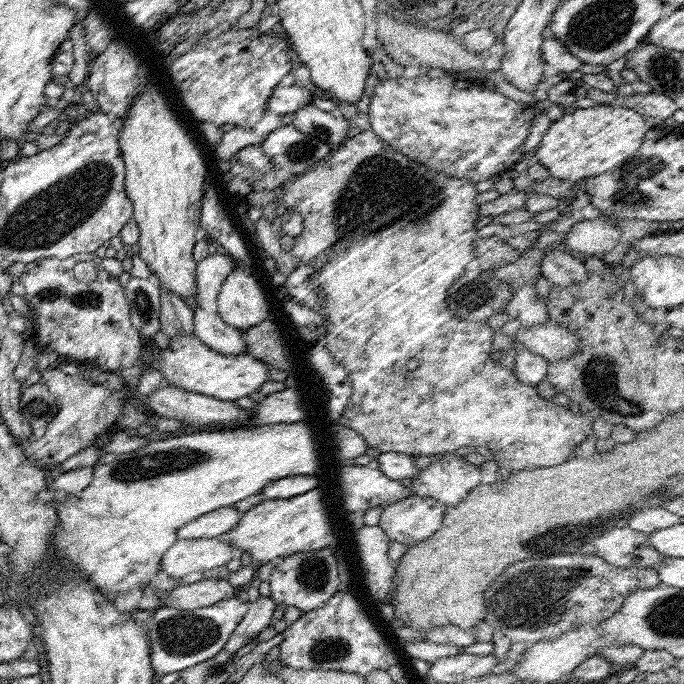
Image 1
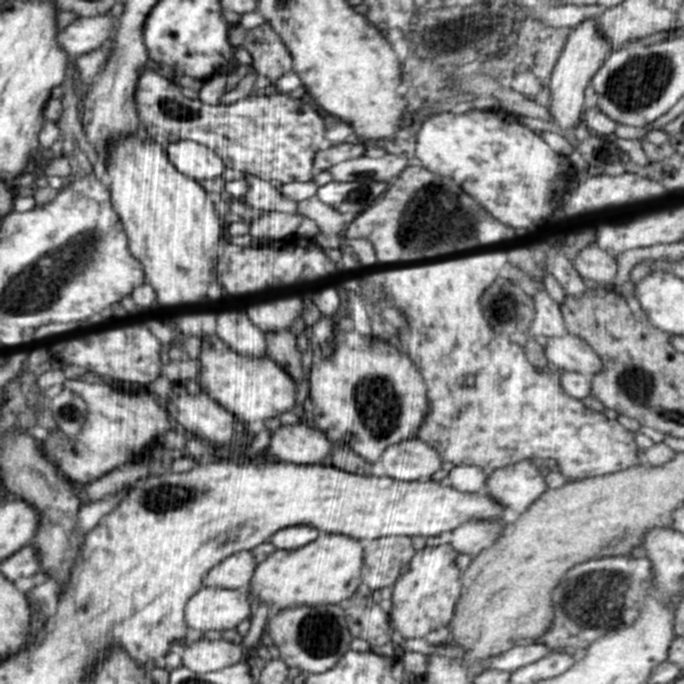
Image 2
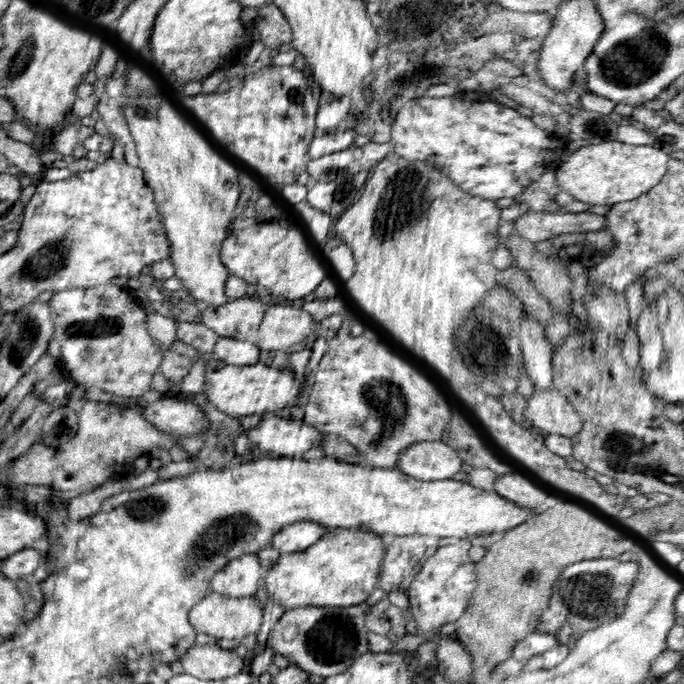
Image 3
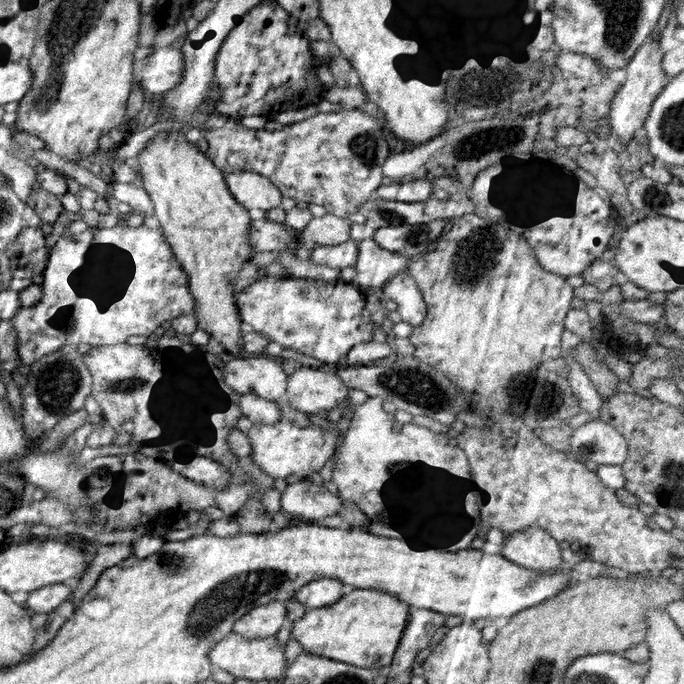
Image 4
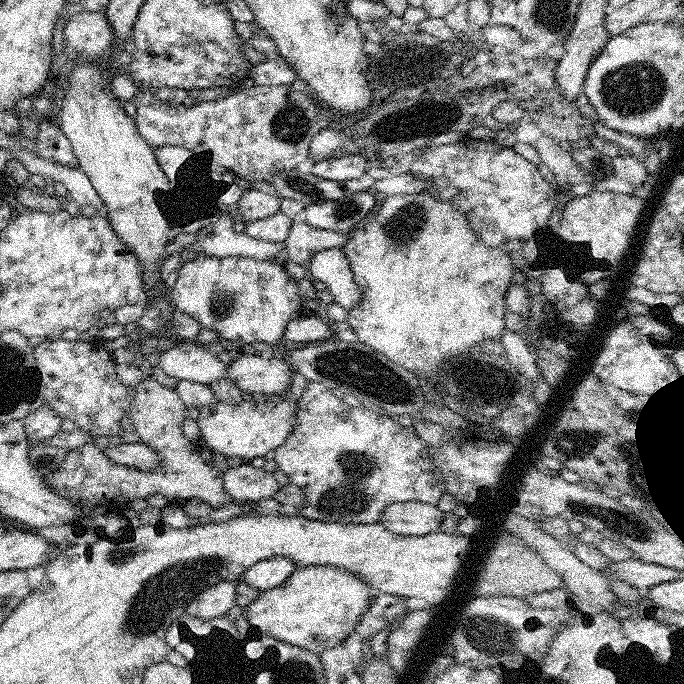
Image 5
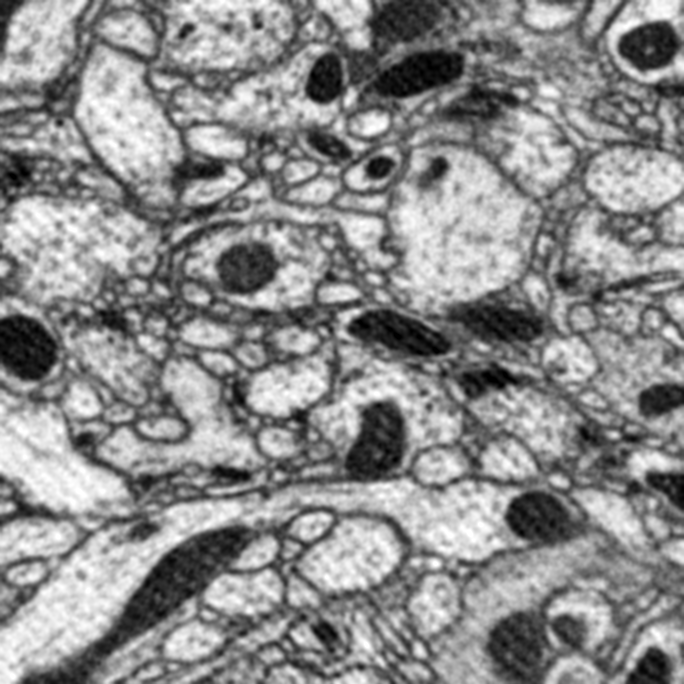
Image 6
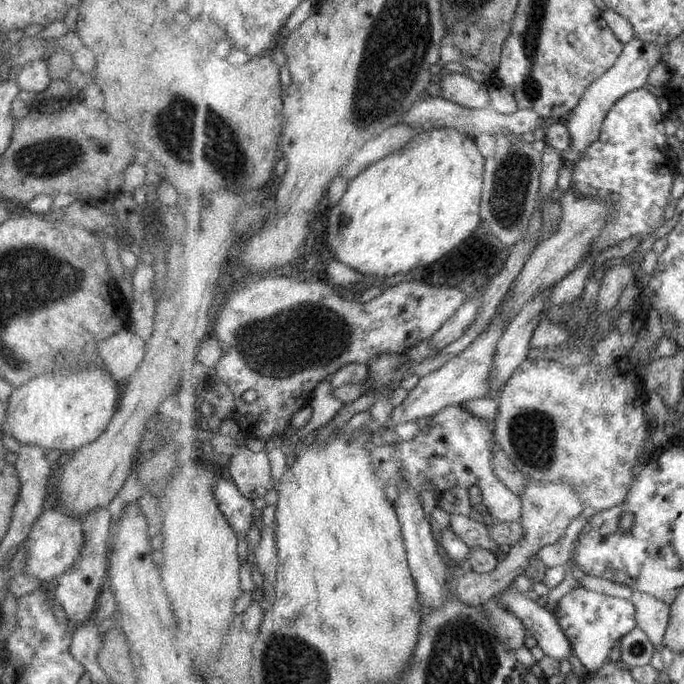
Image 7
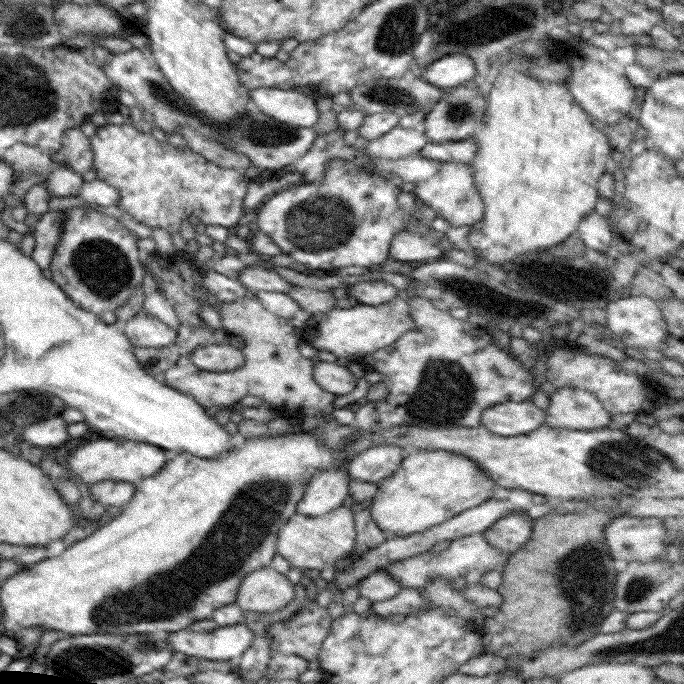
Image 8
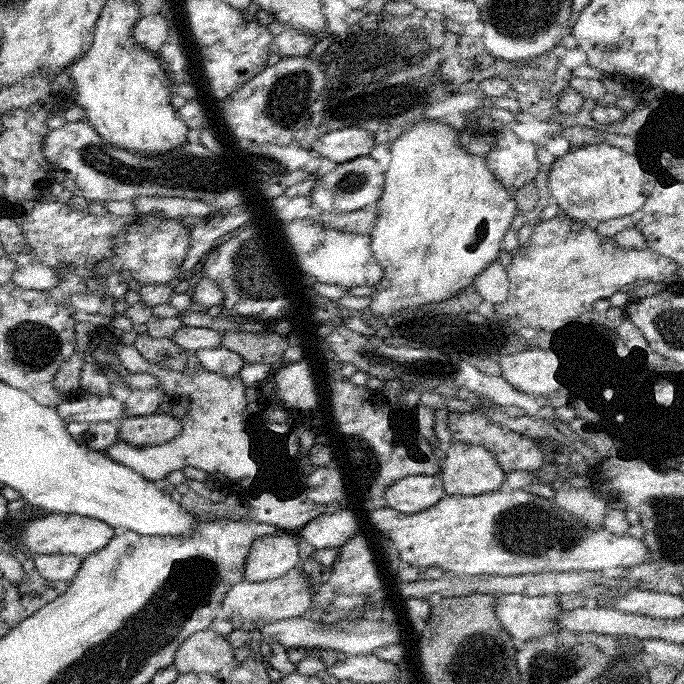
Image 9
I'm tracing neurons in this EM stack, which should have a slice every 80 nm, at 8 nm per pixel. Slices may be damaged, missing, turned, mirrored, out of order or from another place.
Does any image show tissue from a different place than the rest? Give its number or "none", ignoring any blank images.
7

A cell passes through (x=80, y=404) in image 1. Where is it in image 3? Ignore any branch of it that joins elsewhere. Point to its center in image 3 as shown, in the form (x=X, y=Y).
(x=105, y=439)

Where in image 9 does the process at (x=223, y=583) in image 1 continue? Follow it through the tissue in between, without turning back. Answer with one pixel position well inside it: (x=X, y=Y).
(x=206, y=651)

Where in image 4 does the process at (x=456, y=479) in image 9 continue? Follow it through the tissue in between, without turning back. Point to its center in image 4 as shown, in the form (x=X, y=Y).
(x=532, y=549)

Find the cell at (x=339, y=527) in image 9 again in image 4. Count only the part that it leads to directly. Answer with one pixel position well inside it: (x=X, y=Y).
(x=319, y=594)

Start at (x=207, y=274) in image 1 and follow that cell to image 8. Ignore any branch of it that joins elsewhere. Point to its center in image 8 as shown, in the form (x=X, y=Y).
(x=254, y=278)

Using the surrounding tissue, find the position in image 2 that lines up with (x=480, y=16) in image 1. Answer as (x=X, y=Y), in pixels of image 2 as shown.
(x=524, y=58)

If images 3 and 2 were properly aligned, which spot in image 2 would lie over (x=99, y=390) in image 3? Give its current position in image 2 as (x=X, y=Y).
(x=105, y=375)

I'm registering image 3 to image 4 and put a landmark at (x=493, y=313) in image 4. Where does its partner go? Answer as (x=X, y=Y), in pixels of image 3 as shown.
(x=421, y=246)

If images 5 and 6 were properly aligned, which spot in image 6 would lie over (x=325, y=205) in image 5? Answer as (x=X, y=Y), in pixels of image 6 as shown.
(x=355, y=167)

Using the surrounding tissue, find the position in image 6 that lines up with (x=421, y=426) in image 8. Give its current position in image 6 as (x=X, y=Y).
(x=360, y=483)

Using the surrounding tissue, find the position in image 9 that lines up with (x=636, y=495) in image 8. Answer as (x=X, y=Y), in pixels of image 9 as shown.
(x=536, y=568)

